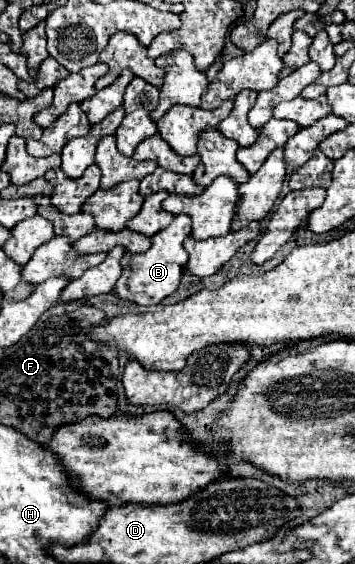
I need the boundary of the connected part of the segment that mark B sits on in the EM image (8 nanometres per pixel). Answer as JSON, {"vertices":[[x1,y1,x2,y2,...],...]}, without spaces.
{"vertices":[[181,214,175,216,175,220,161,230,157,236,151,238,151,248,143,254,129,254,125,252,121,258,123,274,115,284,115,294,123,300,141,304,141,306,155,306,159,304,165,296,173,294,179,286,181,274,183,274,183,264,187,262,187,252,183,248,183,240,191,234,191,222,189,216]]}

